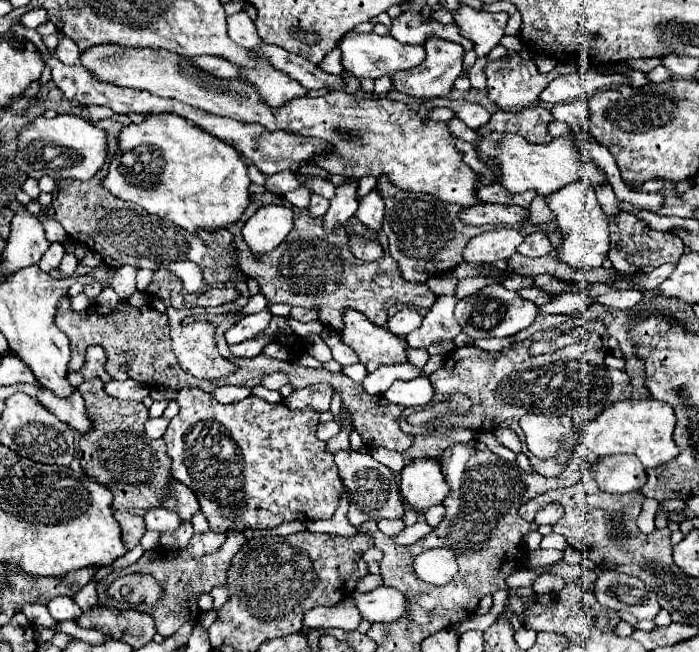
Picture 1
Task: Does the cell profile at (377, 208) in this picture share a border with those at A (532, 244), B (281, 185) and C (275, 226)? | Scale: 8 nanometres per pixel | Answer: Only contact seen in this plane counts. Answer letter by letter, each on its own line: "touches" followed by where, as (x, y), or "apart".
A: apart
B: apart
C: apart

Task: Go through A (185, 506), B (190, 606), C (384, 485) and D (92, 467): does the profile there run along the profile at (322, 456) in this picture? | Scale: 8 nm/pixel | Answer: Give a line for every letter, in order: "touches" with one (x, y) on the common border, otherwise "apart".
A: touches (190, 488)
B: touches (234, 530)
C: touches (338, 471)
D: touches (168, 455)

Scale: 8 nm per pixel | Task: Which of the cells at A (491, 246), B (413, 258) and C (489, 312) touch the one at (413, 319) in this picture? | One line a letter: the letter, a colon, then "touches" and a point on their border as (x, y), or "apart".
A: apart
B: apart
C: apart

